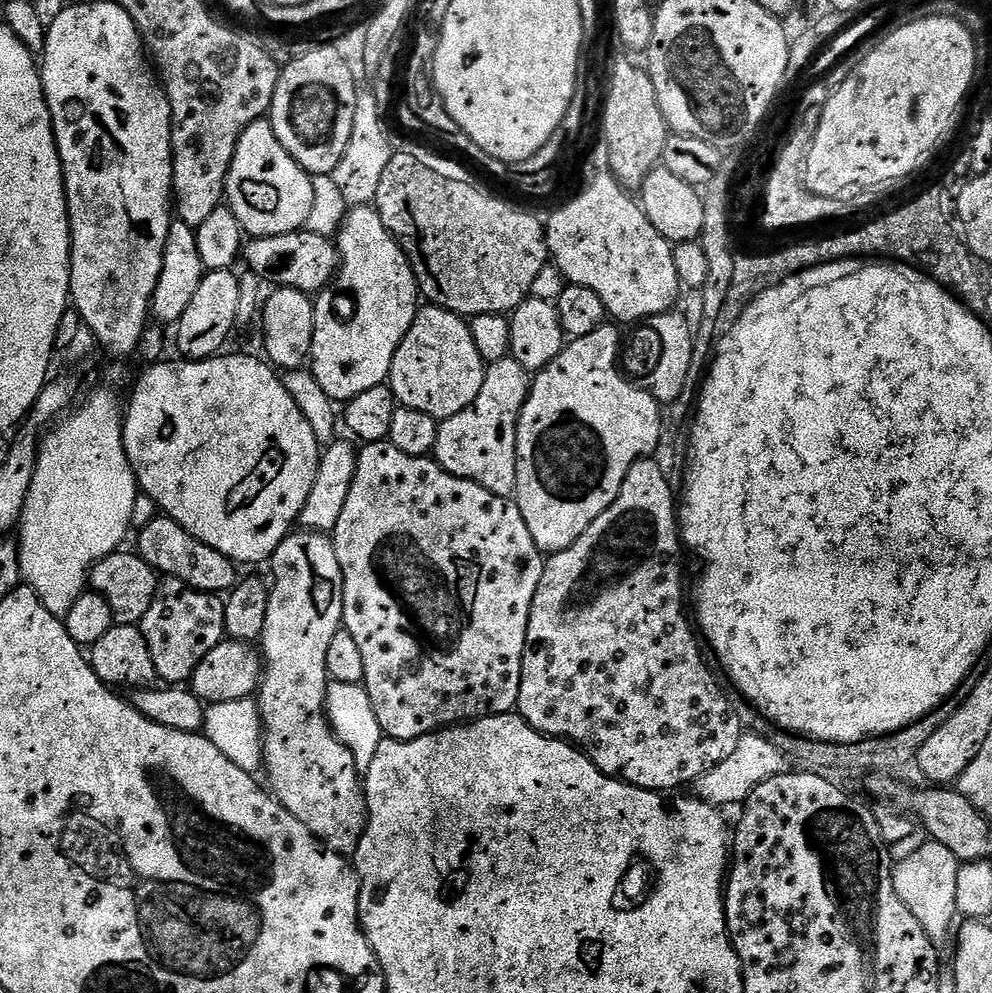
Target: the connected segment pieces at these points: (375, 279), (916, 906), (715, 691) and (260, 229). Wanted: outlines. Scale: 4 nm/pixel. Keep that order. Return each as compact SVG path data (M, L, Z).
M353 207L344 217L334 240L338 253L338 271L331 284L315 297L313 310L313 344L310 355L310 370L318 378L318 386L326 390L333 402L347 402L374 390L392 375L394 354L406 338L416 313L422 304L416 275L390 230L376 213L375 207Z
M926 840L922 846L910 853L906 858L895 863L893 867L892 881L894 882L895 893L912 914L916 917L919 924L927 932L933 946L939 952L945 951L945 947L950 944L952 933L951 928L954 918L957 919L957 884L958 874L960 873L960 861L950 853L950 850L933 840Z
M649 458L630 466L630 474L626 474L618 498L614 498L614 502L591 524L586 534L582 534L582 538L574 542L574 546L561 552L553 552L547 557L542 582L538 582L538 590L530 606L516 708L519 716L531 728L541 732L543 736L575 744L584 755L591 758L594 766L598 766L598 770L602 770L607 776L614 776L627 784L664 794L669 791L667 788L680 788L688 783L691 785L710 770L714 770L714 766L726 762L726 758L730 758L730 754L738 750L742 725L730 702L726 702L718 682L714 682L706 662L702 662L701 641L690 623L689 613L688 616L684 613L684 568L680 565L682 537L678 523L678 500L677 497L672 497L668 476L656 462L655 459Z
M268 118L255 120L240 135L224 183L224 194L227 207L252 238L303 229L314 202L312 177L283 148Z

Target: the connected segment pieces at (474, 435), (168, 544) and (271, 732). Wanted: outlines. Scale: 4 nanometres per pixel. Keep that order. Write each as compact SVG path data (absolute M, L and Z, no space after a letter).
M511 355L487 365L478 398L474 398L474 402L470 402L466 410L439 421L440 429L434 449L436 463L458 478L466 478L499 496L511 497L516 491L516 431L520 425L522 406L532 388L532 381L533 377L525 368L518 366L518 362Z
M157 515L155 520L150 521L145 528L139 529L140 548L138 555L155 568L157 573L165 577L180 580L186 586L190 586L199 592L211 592L213 594L227 594L236 587L238 583L238 565L236 561L226 558L218 550L206 546L194 534L187 532L178 522L174 522L168 516Z
M296 530L278 546L270 567L272 576L266 606L266 626L262 626L258 641L262 653L258 707L264 764L268 767L268 780L272 783L270 792L287 812L294 814L294 818L298 818L298 822L310 830L310 834L320 839L320 843L342 857L352 858L368 825L368 799L364 796L362 774L356 768L354 754L350 754L348 747L336 737L324 711L330 683L326 670L326 650L330 650L330 641L336 632L341 631L344 622L342 570L338 566L338 554L332 545L331 535Z

